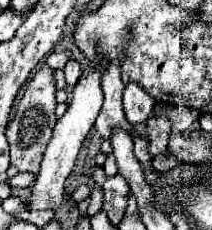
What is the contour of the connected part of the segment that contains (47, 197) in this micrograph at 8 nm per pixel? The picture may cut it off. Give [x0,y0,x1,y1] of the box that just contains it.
[28,70,102,211]

